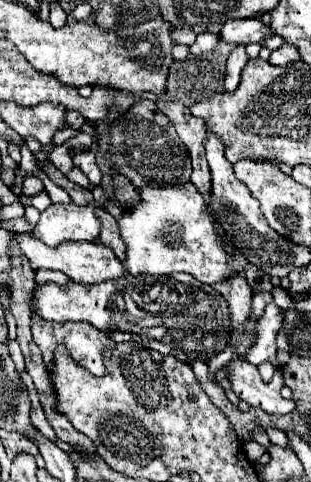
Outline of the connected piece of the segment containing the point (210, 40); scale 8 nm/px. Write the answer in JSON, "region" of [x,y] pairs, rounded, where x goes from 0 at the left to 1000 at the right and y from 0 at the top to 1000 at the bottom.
{"region":[[[653,66],[653,71],[640,71],[633,83],[614,91],[614,112],[627,112],[627,116],[666,112],[666,108],[678,108],[678,104],[698,95],[704,83],[711,83],[711,79],[704,79],[698,71],[685,71],[685,66]]]}

